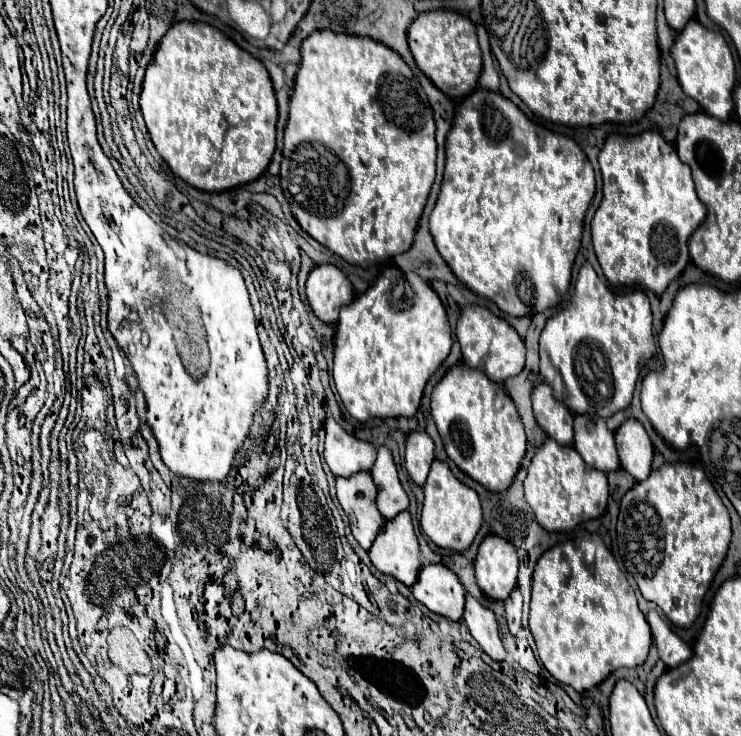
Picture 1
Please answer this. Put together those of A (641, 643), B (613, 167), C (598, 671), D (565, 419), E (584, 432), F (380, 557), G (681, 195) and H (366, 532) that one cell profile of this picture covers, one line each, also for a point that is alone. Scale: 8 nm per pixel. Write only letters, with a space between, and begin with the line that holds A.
A C
B G
D
E
F
H

